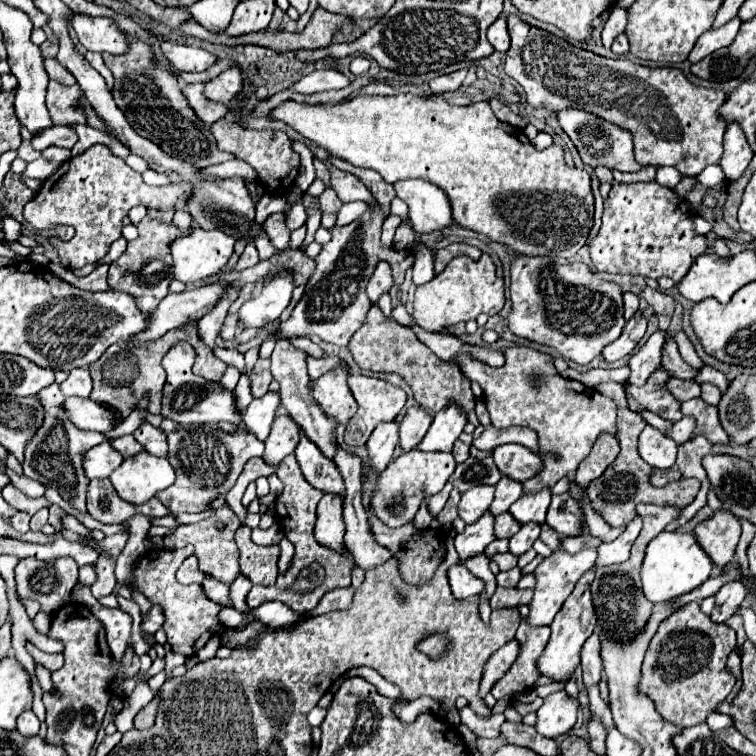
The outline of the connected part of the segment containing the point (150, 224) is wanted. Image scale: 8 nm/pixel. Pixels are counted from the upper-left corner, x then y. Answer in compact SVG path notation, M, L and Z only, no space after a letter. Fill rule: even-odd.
M145 218L141 220L141 224L137 224L137 230L139 230L139 238L137 240L131 240L127 244L127 250L109 266L109 288L111 290L117 290L117 292L127 292L135 298L137 302L137 308L141 312L147 312L151 314L157 304L163 300L163 296L169 294L169 284L173 280L173 258L171 258L171 250L169 250L169 244L183 236L173 224L163 224L163 222L157 222L157 220L151 220L151 218ZM139 276L151 276L149 282L157 284L157 290L151 290L151 288L135 288L135 284L143 282Z

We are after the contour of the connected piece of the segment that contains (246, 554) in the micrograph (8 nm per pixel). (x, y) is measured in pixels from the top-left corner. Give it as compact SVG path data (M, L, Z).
M241 526L235 534L235 542L239 546L239 564L241 572L251 578L253 584L271 586L275 584L277 572L279 572L279 546L257 546L251 540L251 530L247 526Z

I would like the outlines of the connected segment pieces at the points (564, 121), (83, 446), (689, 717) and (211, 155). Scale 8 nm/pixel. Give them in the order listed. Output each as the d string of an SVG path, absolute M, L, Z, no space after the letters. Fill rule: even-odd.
M563 110L557 114L561 128L565 134L573 140L575 148L581 154L581 160L593 168L597 166L607 166L611 170L621 170L621 172L637 172L641 166L635 160L633 152L633 140L631 134L623 128L617 128L611 122L599 120L597 116L591 116L589 112L579 112L579 110Z
M49 410L45 414L43 426L39 428L39 434L27 446L25 462L23 462L23 474L41 482L47 488L55 488L61 494L61 498L65 498L69 504L73 504L75 510L85 514L87 512L85 494L87 494L89 478L83 472L83 456L87 450L91 450L93 446L103 444L103 442L111 442L111 440L99 432L79 430L69 420L59 418L57 410Z
M689 602L659 624L645 654L641 688L651 696L657 712L667 722L679 728L701 724L735 686L735 678L725 668L725 660L733 648L737 648L733 628L713 622L701 612L699 602Z
M127 36L127 44L125 54L103 54L103 60L115 78L113 98L127 116L131 128L135 128L139 136L159 144L159 148L163 148L169 156L177 156L179 160L187 160L199 168L233 160L235 156L217 148L209 126L195 116L195 110L189 106L177 84L177 78L153 66L151 52L147 52L147 46L137 36Z

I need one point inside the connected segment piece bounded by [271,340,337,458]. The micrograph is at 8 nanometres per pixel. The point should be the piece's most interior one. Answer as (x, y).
(288, 366)

